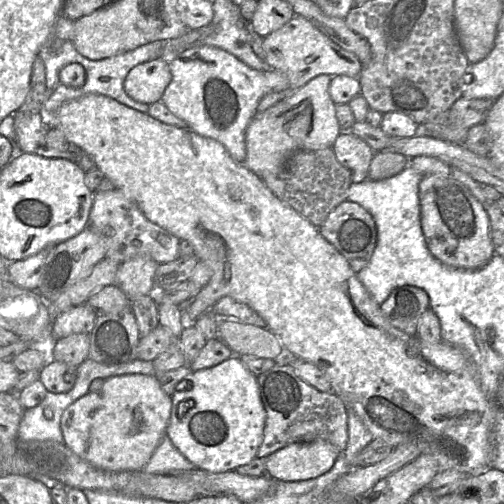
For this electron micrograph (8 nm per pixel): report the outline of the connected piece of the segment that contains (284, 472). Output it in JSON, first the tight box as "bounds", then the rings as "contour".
{"bounds":[265,440,340,481],"contour":[[[325,440],[293,443],[265,458],[265,474],[281,481],[316,478],[331,469],[340,453]]]}

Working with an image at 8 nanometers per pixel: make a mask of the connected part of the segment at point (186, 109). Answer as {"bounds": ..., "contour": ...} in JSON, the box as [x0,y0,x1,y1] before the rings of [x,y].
{"bounds":[161,44,291,163],"contour":[[[208,44],[188,48],[169,57],[168,61],[172,80],[161,101],[186,121],[191,130],[220,142],[235,161],[244,163],[247,127],[266,94],[291,91],[286,74],[275,69],[259,71],[222,48]]]}

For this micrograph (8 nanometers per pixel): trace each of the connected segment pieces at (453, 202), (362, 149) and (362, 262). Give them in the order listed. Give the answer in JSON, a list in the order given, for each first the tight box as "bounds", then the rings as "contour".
[{"bounds":[419,175,495,270],"contour":[[[424,175],[419,183],[420,223],[428,250],[446,266],[474,270],[495,254],[484,205],[452,176]]]},{"bounds":[332,131,375,183],"contour":[[[341,131],[332,150],[337,160],[350,171],[353,183],[368,179],[370,163],[375,151],[363,139]]]},{"bounds":[319,201,377,273],"contour":[[[350,201],[340,203],[329,213],[319,231],[345,257],[354,273],[369,263],[377,243],[377,228],[371,214],[359,204]]]}]

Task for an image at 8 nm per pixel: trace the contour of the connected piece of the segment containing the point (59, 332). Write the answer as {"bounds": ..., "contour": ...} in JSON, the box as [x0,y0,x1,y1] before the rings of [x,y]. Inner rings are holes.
{"bounds":[52,303,98,340],"contour":[[[87,303],[73,306],[52,322],[52,337],[58,340],[71,334],[90,334],[97,315],[98,312]]]}

